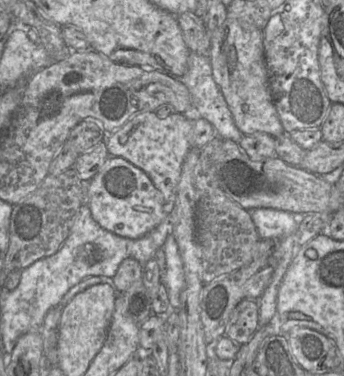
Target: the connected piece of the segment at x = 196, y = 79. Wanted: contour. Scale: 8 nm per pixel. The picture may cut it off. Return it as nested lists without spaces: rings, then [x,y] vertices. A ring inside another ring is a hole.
[[[190,52],[188,70],[183,76],[177,79],[188,88],[192,96],[192,108],[190,111],[183,114],[190,119],[203,118],[209,121],[215,128],[219,137],[222,139],[231,139],[239,143],[243,134],[236,127],[227,102],[219,86],[213,79],[210,57],[200,56]]]

